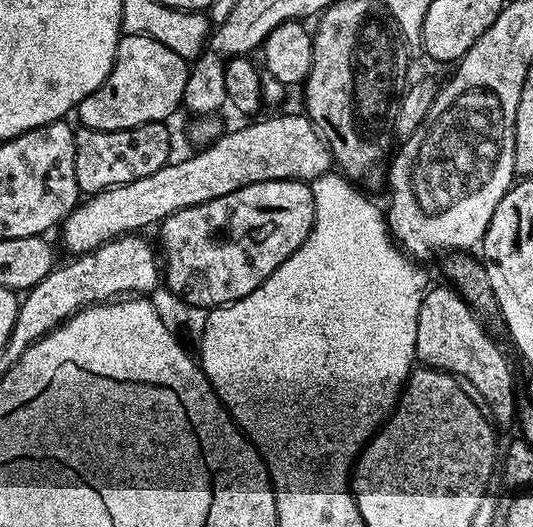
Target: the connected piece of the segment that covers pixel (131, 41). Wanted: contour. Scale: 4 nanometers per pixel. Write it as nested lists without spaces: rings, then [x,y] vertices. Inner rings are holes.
[[[123,34],[108,77],[78,104],[77,122],[97,131],[119,131],[169,120],[169,115],[182,107],[187,70],[187,60],[160,41],[146,35]]]

